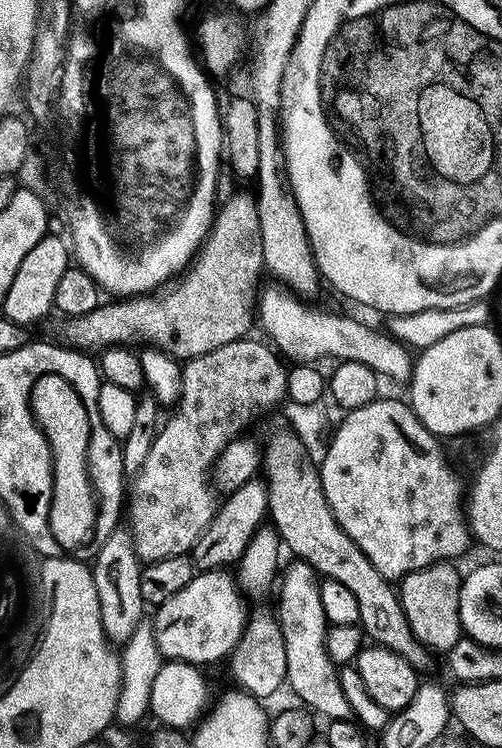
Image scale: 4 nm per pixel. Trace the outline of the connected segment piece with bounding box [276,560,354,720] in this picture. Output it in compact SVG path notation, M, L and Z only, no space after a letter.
M291 561L291 565L283 569L278 590L278 610L276 619L280 624L281 633L286 648L286 686L291 689L301 700L303 705L312 709L317 715L324 715L328 720L351 720L354 718L350 702L346 702L346 694L342 692L337 665L331 660L327 651L326 632L328 623L325 611L322 608L322 598L318 574L304 561Z

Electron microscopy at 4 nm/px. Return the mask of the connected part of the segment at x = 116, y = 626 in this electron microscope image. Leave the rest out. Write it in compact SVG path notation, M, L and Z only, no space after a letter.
M115 527L106 542L99 546L93 559L92 577L98 591L104 633L110 640L125 640L143 621L142 614L146 611L141 590L142 562L133 548L131 533L125 527Z

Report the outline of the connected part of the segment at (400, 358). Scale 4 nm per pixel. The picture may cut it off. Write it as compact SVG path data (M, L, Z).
M283 286L271 287L265 287L259 293L258 324L264 327L263 335L281 357L292 362L320 362L323 356L333 356L333 361L336 362L362 362L385 381L411 380L414 356L399 340L393 339L383 331L380 333L367 328L362 321L355 320L352 316L339 316L336 312L323 312L320 308L311 308L308 305L311 303L305 302Z

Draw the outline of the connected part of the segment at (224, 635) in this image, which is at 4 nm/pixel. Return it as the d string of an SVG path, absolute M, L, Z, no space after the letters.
M224 570L197 571L194 579L178 594L166 598L155 609L156 617L150 620L152 637L165 661L205 666L215 660L228 658L235 650L244 626L249 619L249 609L244 609L245 597L237 581Z

